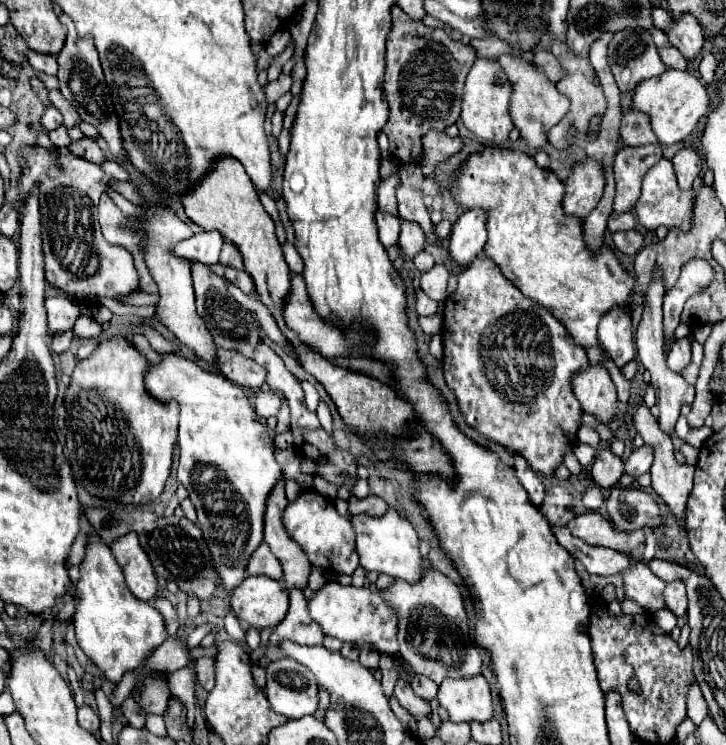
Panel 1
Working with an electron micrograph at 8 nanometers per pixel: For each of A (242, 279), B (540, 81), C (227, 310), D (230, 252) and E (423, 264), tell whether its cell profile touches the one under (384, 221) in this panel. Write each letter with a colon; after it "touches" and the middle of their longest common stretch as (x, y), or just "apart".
A: apart
B: apart
C: apart
D: apart
E: apart

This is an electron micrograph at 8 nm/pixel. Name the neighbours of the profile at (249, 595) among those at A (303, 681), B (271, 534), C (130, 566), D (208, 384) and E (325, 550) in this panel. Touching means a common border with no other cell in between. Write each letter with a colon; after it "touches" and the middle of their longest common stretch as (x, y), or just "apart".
A: apart
B: touches (285, 585)
C: apart
D: touches (238, 585)
E: apart

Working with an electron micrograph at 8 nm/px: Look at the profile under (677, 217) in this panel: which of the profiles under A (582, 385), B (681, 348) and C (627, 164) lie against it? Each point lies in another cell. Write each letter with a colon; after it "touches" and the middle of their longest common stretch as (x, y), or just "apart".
A: apart
B: apart
C: touches (642, 183)

